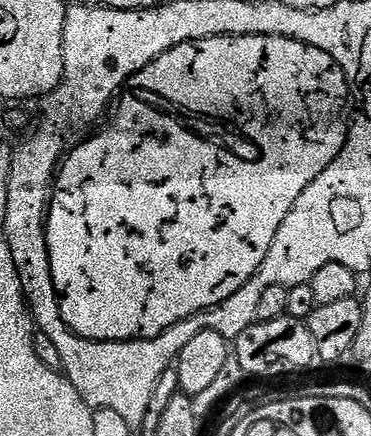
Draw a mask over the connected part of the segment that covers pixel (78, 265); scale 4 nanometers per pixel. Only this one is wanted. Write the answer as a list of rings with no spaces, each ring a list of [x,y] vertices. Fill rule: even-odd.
[[[214,36],[208,40],[178,44],[164,55],[158,56],[152,63],[148,63],[141,71],[134,73],[128,85],[136,91],[154,93],[190,113],[231,121],[261,150],[260,159],[244,159],[224,147],[203,141],[174,118],[132,95],[117,100],[113,106],[114,113],[112,109],[109,114],[111,117],[102,131],[83,145],[75,144],[65,154],[52,186],[52,196],[46,214],[46,250],[50,260],[52,283],[58,292],[58,314],[77,337],[89,341],[147,341],[160,335],[177,321],[183,321],[207,309],[215,309],[220,303],[224,303],[224,299],[236,295],[236,291],[240,291],[240,287],[244,287],[244,283],[248,283],[252,275],[256,275],[260,263],[264,263],[264,255],[268,255],[272,239],[276,239],[276,231],[280,231],[280,223],[284,223],[296,199],[300,199],[303,191],[338,158],[349,133],[349,124],[346,118],[344,119],[344,109],[347,109],[350,103],[349,85],[343,69],[332,59],[332,55],[287,37]]]

